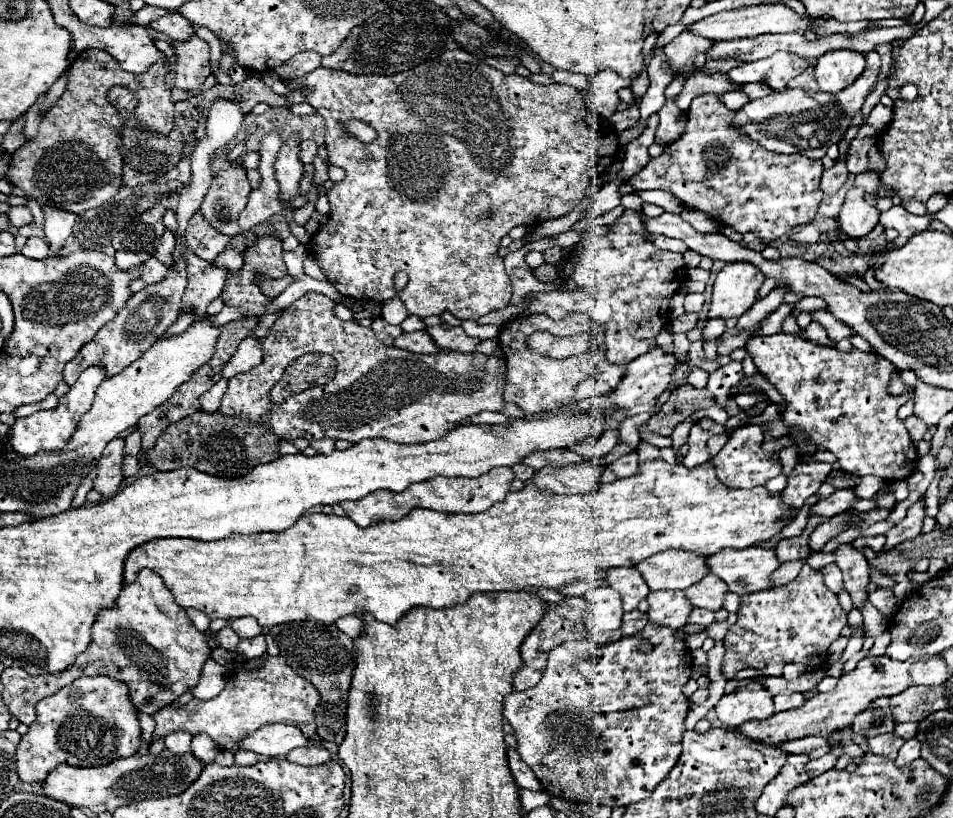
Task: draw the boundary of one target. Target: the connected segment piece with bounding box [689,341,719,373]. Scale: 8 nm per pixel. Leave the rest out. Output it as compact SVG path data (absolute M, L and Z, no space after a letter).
M701 341L691 343L691 347L689 347L689 359L691 359L691 365L693 365L693 367L699 367L699 369L703 369L703 371L707 371L707 373L713 373L715 369L719 369L719 363L717 363L715 359L711 361L711 359L705 357Z

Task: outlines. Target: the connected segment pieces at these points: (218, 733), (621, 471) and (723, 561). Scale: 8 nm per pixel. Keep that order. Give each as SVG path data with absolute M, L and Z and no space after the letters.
M263 657L263 661L263 667L257 671L237 671L227 679L225 689L209 701L191 699L185 707L177 707L175 703L167 709L163 707L155 715L157 729L153 739L165 737L171 731L185 729L193 735L207 733L221 749L233 751L233 743L237 743L237 739L251 735L267 723L293 725L301 729L307 739L311 739L315 735L315 707L321 697L319 691L311 683L305 683L305 679L293 675L293 669L285 663L285 659Z
M629 453L629 455L619 457L617 461L613 461L613 463L609 465L609 469L611 469L617 477L631 477L631 475L635 475L637 469L639 469L637 453Z
M765 547L725 549L707 559L711 573L725 579L725 583L729 583L729 589L737 595L771 589L771 575L781 565L775 549Z

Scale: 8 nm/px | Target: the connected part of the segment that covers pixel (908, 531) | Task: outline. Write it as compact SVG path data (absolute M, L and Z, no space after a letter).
M917 501L915 505L909 507L907 511L907 517L897 523L885 537L887 537L887 543L891 543L891 547L895 543L901 543L905 541L907 537L917 537L921 533L921 527L923 527L923 517L925 517L925 503L923 501Z

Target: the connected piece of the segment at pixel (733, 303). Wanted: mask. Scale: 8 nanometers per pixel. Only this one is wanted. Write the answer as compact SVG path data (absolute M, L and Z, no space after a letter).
M729 263L725 265L713 285L713 301L709 309L709 319L733 319L741 317L757 301L757 293L765 277L753 263Z

